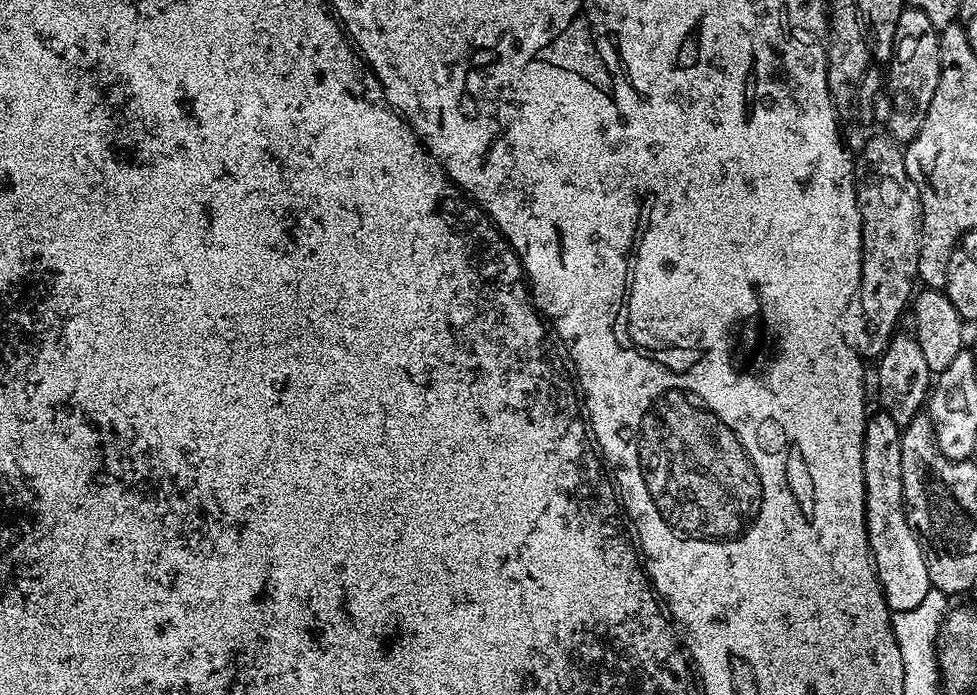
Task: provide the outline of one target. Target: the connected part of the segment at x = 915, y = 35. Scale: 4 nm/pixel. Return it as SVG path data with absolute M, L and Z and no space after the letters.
M905 6L898 14L894 56L897 60L892 64L886 88L892 95L893 108L910 108L910 124L904 126L904 134L900 136L913 140L930 110L930 98L934 98L934 90L938 90L940 77L940 33L922 10Z

